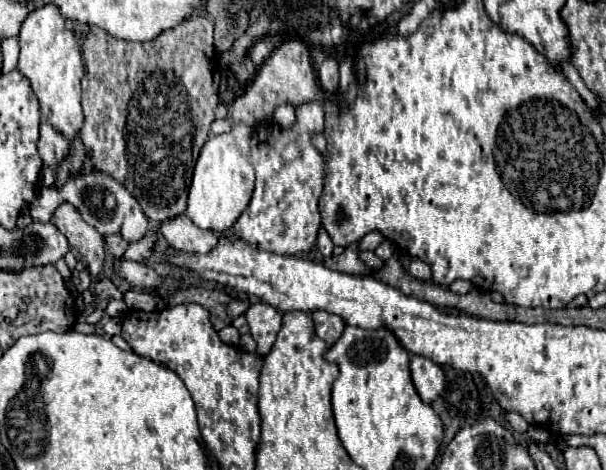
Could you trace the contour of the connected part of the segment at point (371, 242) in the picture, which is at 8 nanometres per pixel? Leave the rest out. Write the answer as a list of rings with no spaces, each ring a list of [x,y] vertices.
[[[369,231],[365,237],[359,239],[359,249],[361,249],[361,251],[375,251],[375,249],[381,245],[383,239],[385,239],[385,237],[383,237],[379,231]]]

